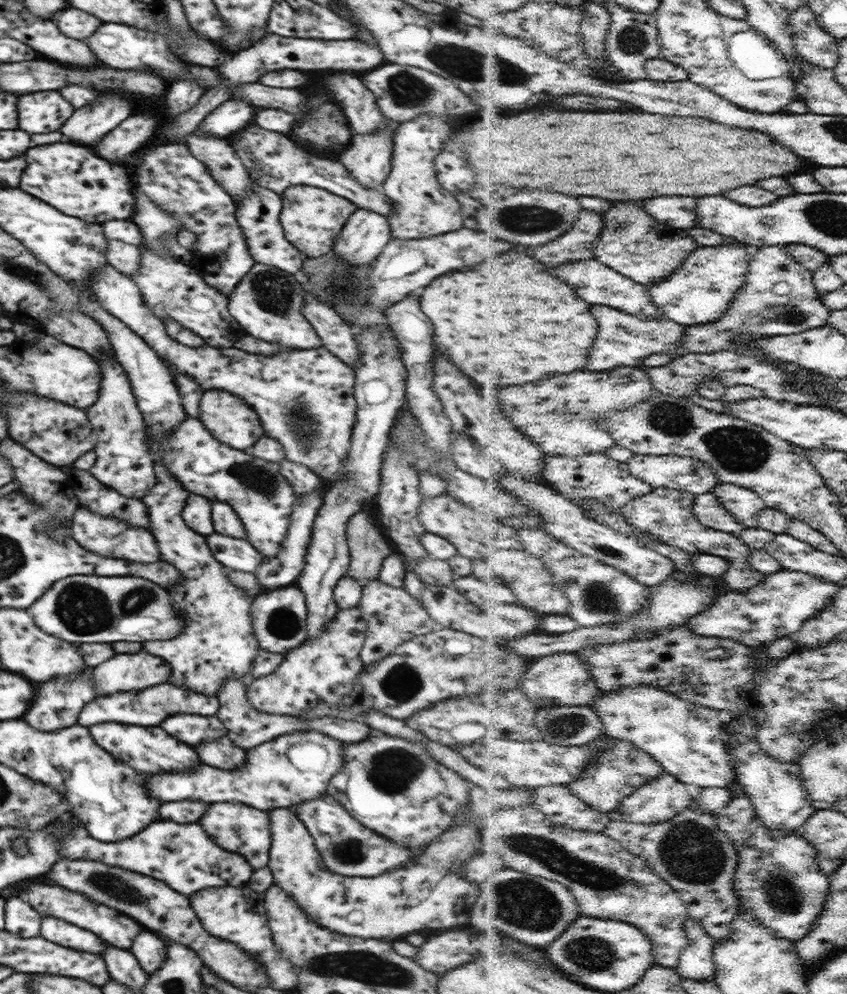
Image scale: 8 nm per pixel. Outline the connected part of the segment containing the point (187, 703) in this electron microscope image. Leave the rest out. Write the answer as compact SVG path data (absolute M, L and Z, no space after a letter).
M160 684L160 686L152 686L152 688L146 688L140 692L132 692L132 694L122 692L122 694L112 694L112 696L100 696L82 708L78 724L92 726L92 724L100 724L100 722L118 722L118 724L136 724L136 726L158 726L162 720L166 720L168 716L174 716L174 714L212 716L218 712L218 706L220 706L220 702L216 696L212 698L212 696L196 694L188 688Z

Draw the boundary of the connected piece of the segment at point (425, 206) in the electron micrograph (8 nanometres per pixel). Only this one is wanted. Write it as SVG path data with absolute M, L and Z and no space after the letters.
M438 114L420 115L399 123L395 130L391 171L379 188L392 201L391 213L386 216L391 239L428 238L464 227L461 204L442 188L434 168L444 140L448 140L454 130L450 118Z

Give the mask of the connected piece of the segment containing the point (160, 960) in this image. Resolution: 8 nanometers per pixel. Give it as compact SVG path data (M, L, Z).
M142 929L142 934L134 938L134 944L132 944L132 954L136 956L136 960L140 962L140 966L148 973L154 972L156 968L160 968L166 960L166 946L158 934L151 932L144 932Z

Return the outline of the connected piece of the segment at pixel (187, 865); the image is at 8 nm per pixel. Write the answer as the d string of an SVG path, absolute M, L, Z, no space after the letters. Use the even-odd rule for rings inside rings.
M173 820L152 822L146 830L122 842L98 842L81 826L66 834L59 850L61 858L99 860L108 866L146 874L185 895L213 886L240 886L249 881L253 873L253 868L241 854L217 846L200 824L178 824Z

